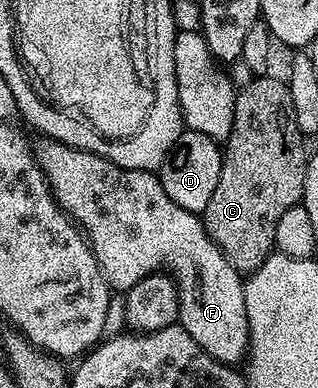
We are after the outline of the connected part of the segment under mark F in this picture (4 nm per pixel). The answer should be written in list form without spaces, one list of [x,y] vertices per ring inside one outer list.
[[[43,136],[38,140],[40,142],[36,141],[33,146],[35,159],[51,186],[51,194],[81,227],[108,287],[115,292],[126,292],[133,288],[133,284],[137,284],[137,280],[160,273],[166,268],[179,288],[178,325],[189,332],[189,336],[193,336],[193,340],[197,340],[197,344],[201,344],[201,348],[209,352],[209,356],[219,362],[242,363],[249,353],[251,337],[245,312],[244,279],[223,255],[221,248],[217,248],[217,244],[203,227],[202,217],[181,208],[181,204],[173,204],[158,173],[150,170],[126,170],[107,158],[102,158],[100,154],[78,150],[76,146],[59,142],[56,138]]]

